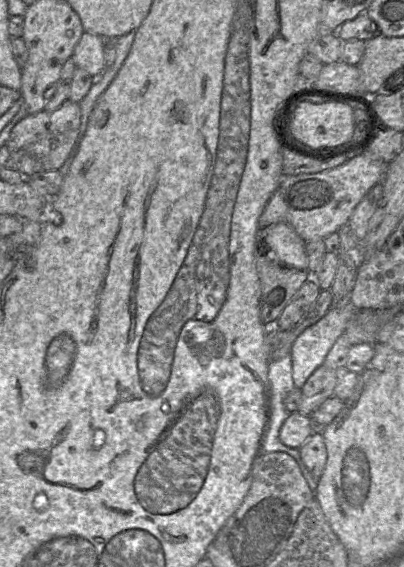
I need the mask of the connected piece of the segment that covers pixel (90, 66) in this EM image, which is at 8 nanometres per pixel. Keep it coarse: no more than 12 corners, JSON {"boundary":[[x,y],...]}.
{"boundary":[[85,32],[71,56],[97,78],[105,69],[102,37]]}

